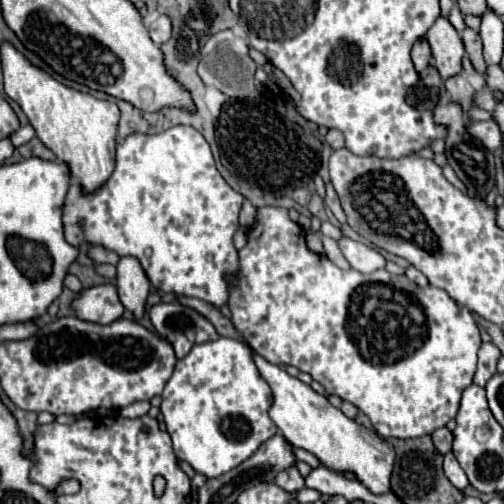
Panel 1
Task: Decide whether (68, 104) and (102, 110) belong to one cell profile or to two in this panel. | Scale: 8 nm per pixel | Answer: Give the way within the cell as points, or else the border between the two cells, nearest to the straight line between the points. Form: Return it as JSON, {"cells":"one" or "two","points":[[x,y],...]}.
{"cells":"one","points":[[95,114]]}

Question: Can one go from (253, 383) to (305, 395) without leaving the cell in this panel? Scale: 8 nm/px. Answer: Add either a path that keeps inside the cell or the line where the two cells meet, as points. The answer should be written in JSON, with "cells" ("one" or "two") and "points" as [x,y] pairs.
{"cells":"two","points":[[253,356],[253,360],[259,369],[259,374],[261,374],[263,380],[269,384],[273,391],[273,405],[269,410],[269,415]]}

